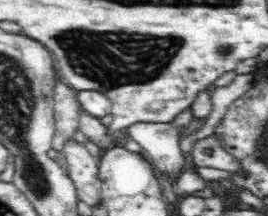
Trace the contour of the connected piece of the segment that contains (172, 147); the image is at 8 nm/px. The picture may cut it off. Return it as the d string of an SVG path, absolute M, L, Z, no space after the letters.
M190 109L179 114L169 123L136 122L123 133L129 135L144 149L146 159L156 174L164 181L174 182L186 165L186 157L180 150L179 128L185 128L192 121Z

